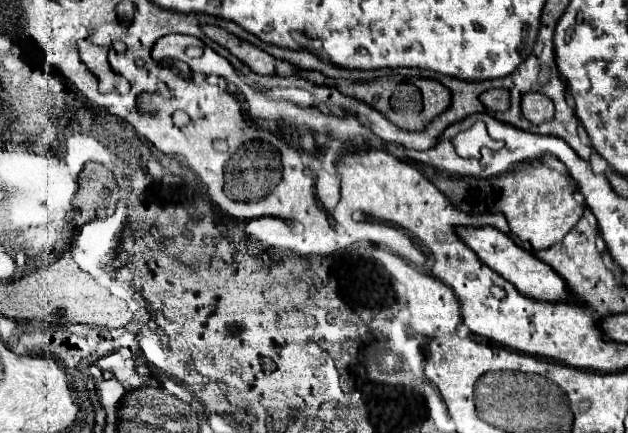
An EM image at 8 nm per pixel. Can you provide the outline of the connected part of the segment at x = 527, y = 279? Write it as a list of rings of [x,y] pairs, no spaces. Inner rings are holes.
[[[488,226],[486,228],[458,228],[456,232],[478,254],[478,258],[482,258],[484,264],[488,264],[494,272],[498,272],[502,278],[512,282],[518,288],[518,292],[522,292],[524,296],[536,298],[536,300],[548,300],[548,302],[568,298],[564,280],[558,278],[558,274],[550,270],[550,266],[540,262],[534,254],[526,252],[524,248],[516,246],[506,234],[498,232],[496,228],[488,228]]]

